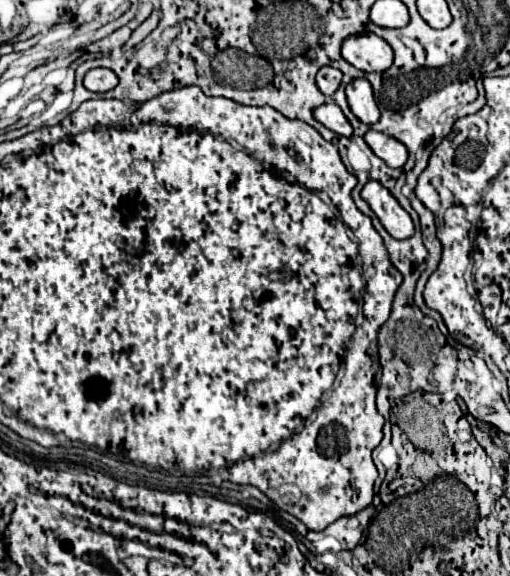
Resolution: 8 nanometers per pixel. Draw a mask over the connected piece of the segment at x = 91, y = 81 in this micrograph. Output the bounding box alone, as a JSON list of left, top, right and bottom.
[84,69,118,93]

